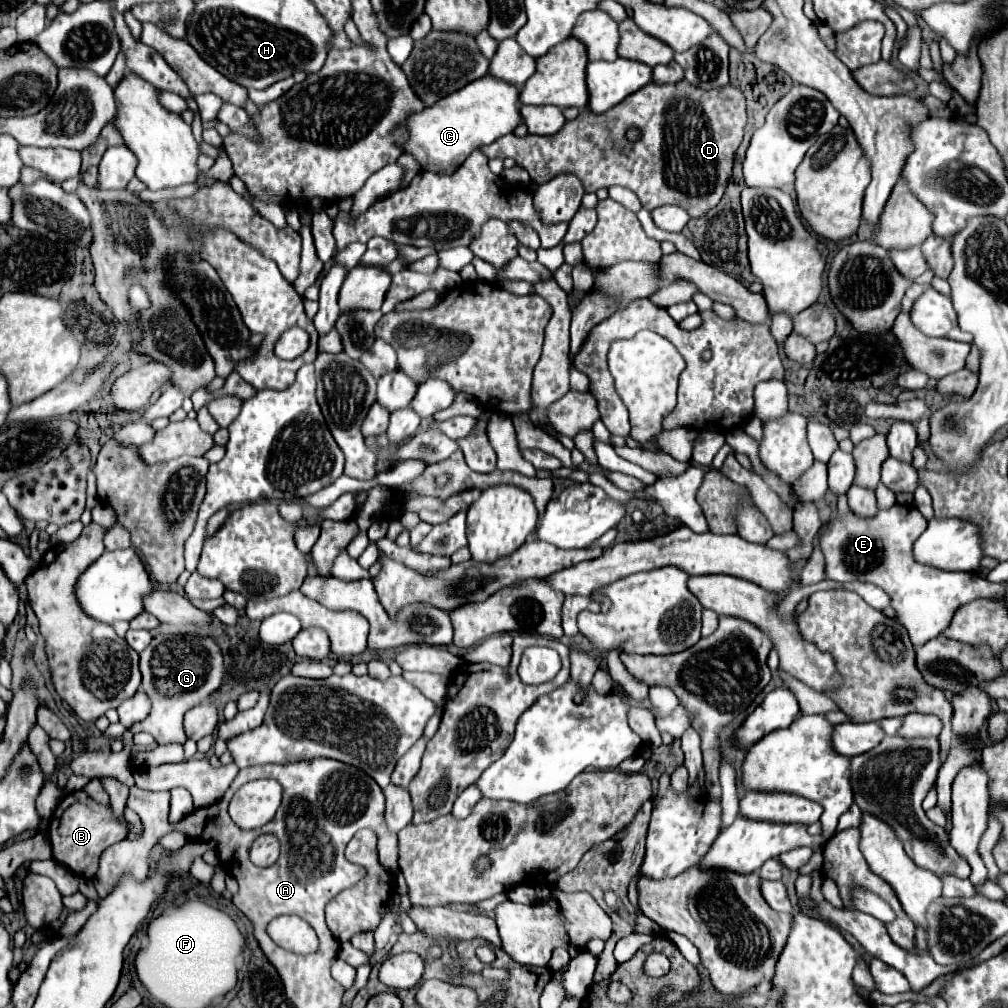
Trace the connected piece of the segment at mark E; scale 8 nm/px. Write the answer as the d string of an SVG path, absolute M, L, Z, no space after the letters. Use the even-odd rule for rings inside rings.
M896 503L890 509L878 509L878 513L870 519L860 519L860 517L862 515L854 515L852 511L848 511L844 517L836 517L832 523L828 523L824 533L820 535L818 545L826 559L826 577L838 583L852 583L852 581L874 583L880 589L884 589L892 599L892 607L898 611L898 621L908 629L908 635L916 647L938 637L950 625L952 615L960 605L988 595L1004 597L1004 587L1000 583L988 583L978 573L932 569L914 559L914 551L912 551L914 541L920 537L920 533L926 531L926 525L928 525L924 515L914 505Z

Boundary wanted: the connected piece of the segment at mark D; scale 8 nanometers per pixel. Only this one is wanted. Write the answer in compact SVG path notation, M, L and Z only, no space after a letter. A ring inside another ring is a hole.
M680 81L680 83L674 83L674 85L648 83L646 87L642 87L642 91L636 91L634 95L630 95L630 99L624 99L622 103L618 103L616 107L612 107L612 109L606 111L606 113L598 113L598 115L596 115L596 113L592 113L592 109L584 107L584 109L580 111L580 115L578 115L574 121L568 121L556 135L550 135L550 137L526 135L526 137L520 139L520 137L516 137L516 135L510 133L510 135L506 135L506 137L502 137L502 139L496 139L496 141L494 141L492 145L488 145L488 147L482 147L482 151L484 151L490 159L492 159L492 157L500 157L500 159L512 157L512 159L516 159L516 163L518 163L520 167L524 167L530 177L532 177L532 181L536 181L538 185L542 185L542 183L554 179L554 177L560 175L560 173L574 173L574 175L578 175L578 179L584 183L584 189L586 189L586 191L598 191L600 187L606 187L606 189L608 189L608 187L612 187L612 185L622 185L622 187L630 187L630 189L638 195L642 207L648 209L648 211L652 211L652 209L656 209L656 207L660 207L660 205L670 203L670 205L678 205L678 207L686 209L686 211L690 213L690 217L700 217L700 215L704 215L708 209L716 207L716 205L720 203L722 195L724 195L726 183L728 183L728 179L730 179L730 175L732 175L732 165L734 165L736 149L740 147L742 137L744 137L744 127L746 127L746 101L744 101L744 95L742 95L736 87L732 87L732 85L726 85L726 87L716 89L716 91L698 91L698 87L692 87L692 85L686 83L686 81ZM628 129L638 129L638 131L640 131L640 137L638 137L636 141L630 141L630 139L626 137Z

